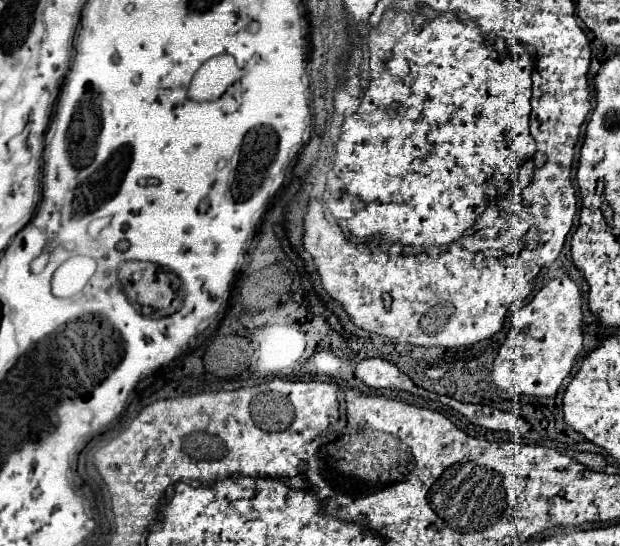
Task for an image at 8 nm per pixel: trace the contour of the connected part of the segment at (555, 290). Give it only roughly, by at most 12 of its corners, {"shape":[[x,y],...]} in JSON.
{"shape":[[545,284],[510,316],[495,386],[557,394],[581,352],[581,290]]}

